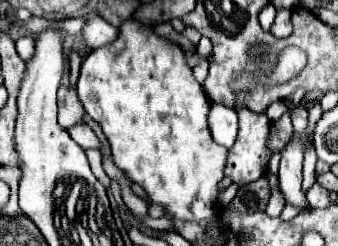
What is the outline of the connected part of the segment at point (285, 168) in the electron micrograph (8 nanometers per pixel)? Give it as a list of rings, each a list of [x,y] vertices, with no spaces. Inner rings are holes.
[[[292,138],[282,150],[282,160],[278,170],[280,190],[286,198],[286,204],[296,206],[300,212],[310,208],[306,202],[306,194],[302,192],[302,158],[304,158],[302,144],[298,142],[298,138]]]

